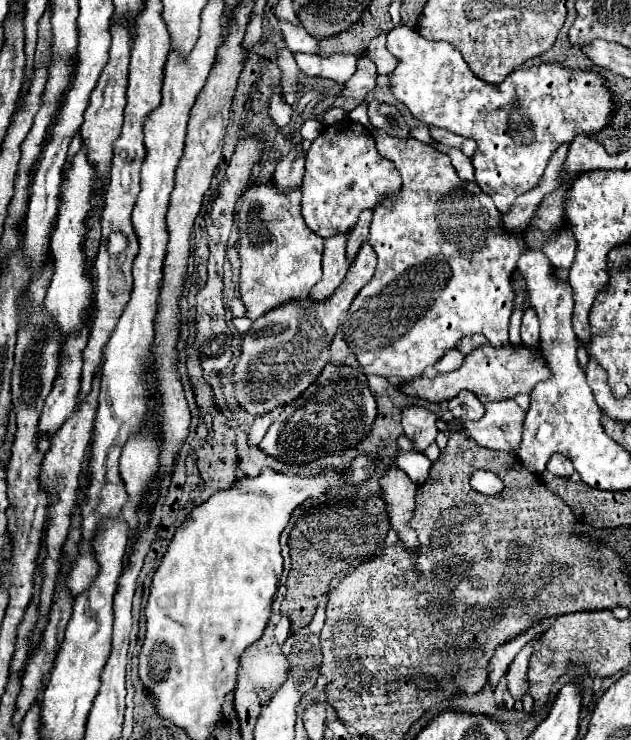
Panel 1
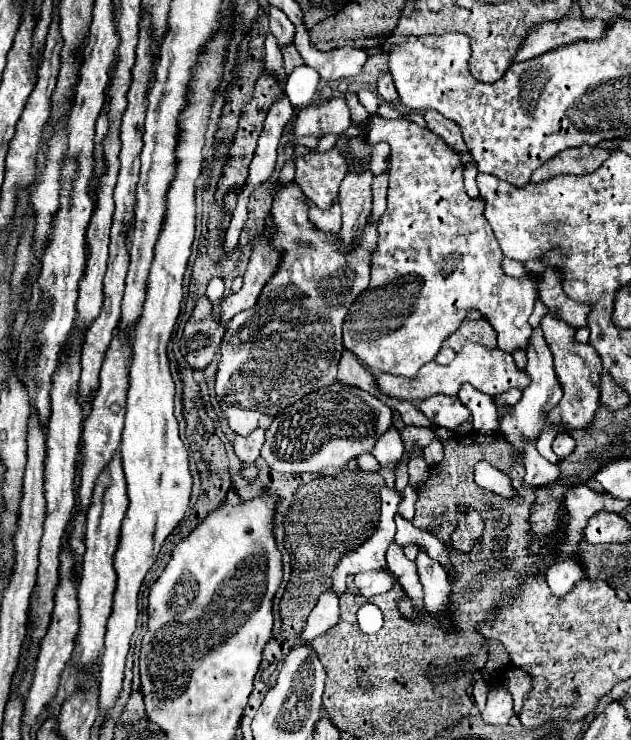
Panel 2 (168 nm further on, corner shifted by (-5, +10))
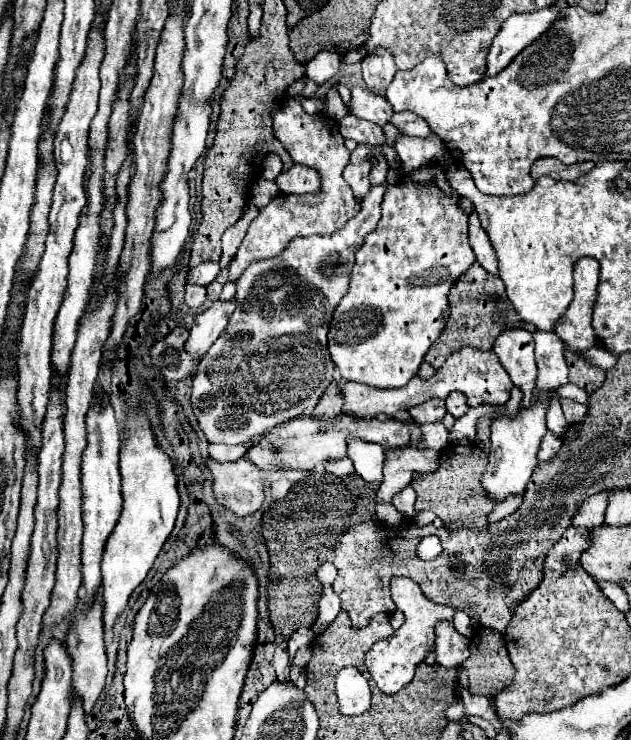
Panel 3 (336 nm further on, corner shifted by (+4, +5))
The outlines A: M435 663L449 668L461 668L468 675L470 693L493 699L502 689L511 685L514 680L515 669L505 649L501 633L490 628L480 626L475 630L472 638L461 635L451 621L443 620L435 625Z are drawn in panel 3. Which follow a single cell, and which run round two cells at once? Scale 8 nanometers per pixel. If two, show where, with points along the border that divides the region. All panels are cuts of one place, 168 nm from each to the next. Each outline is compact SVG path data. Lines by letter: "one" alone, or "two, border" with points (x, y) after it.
A: two, border (469, 639), (467, 645), (468, 655), (460, 665), (461, 667)

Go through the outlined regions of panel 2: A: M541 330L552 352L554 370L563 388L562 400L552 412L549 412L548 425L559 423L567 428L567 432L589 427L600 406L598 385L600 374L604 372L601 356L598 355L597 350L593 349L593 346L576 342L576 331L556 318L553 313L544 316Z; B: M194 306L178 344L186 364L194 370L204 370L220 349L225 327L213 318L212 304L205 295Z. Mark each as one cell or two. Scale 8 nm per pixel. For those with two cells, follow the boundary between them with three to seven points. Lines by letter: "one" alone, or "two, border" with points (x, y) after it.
A: one
B: one

